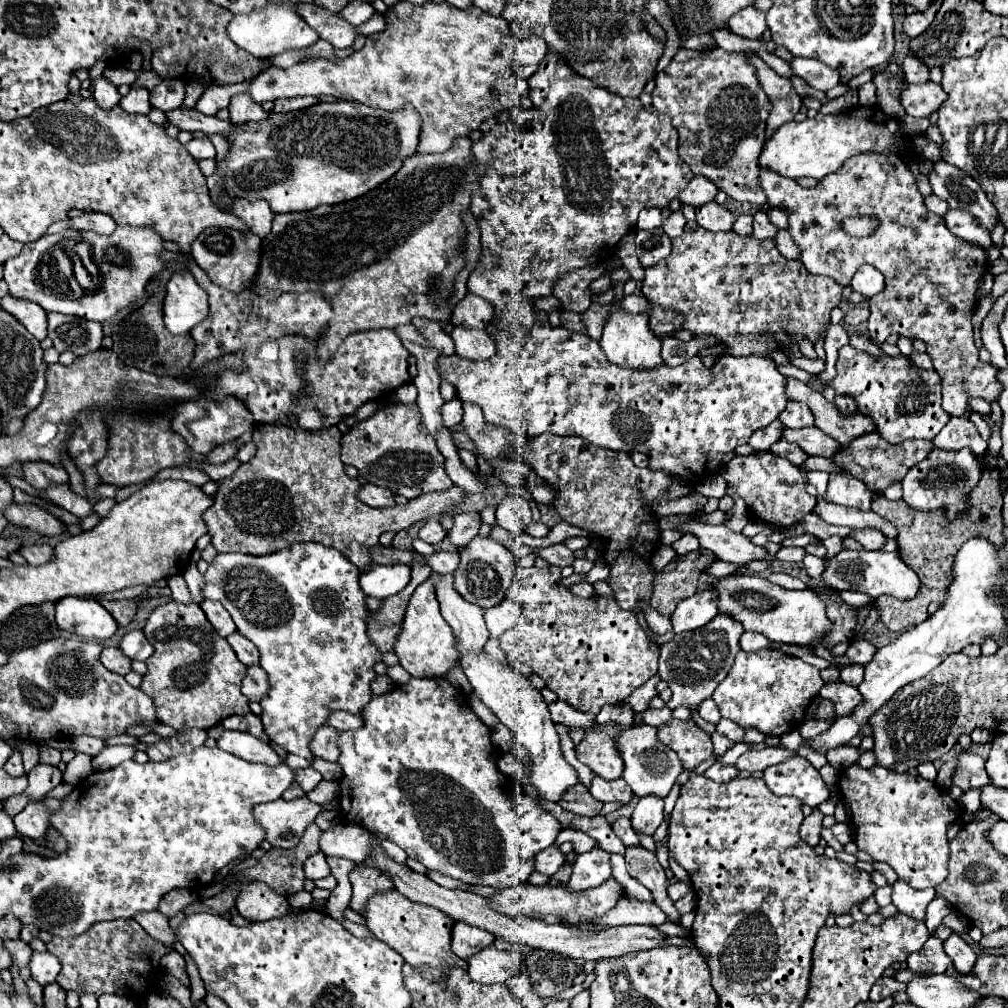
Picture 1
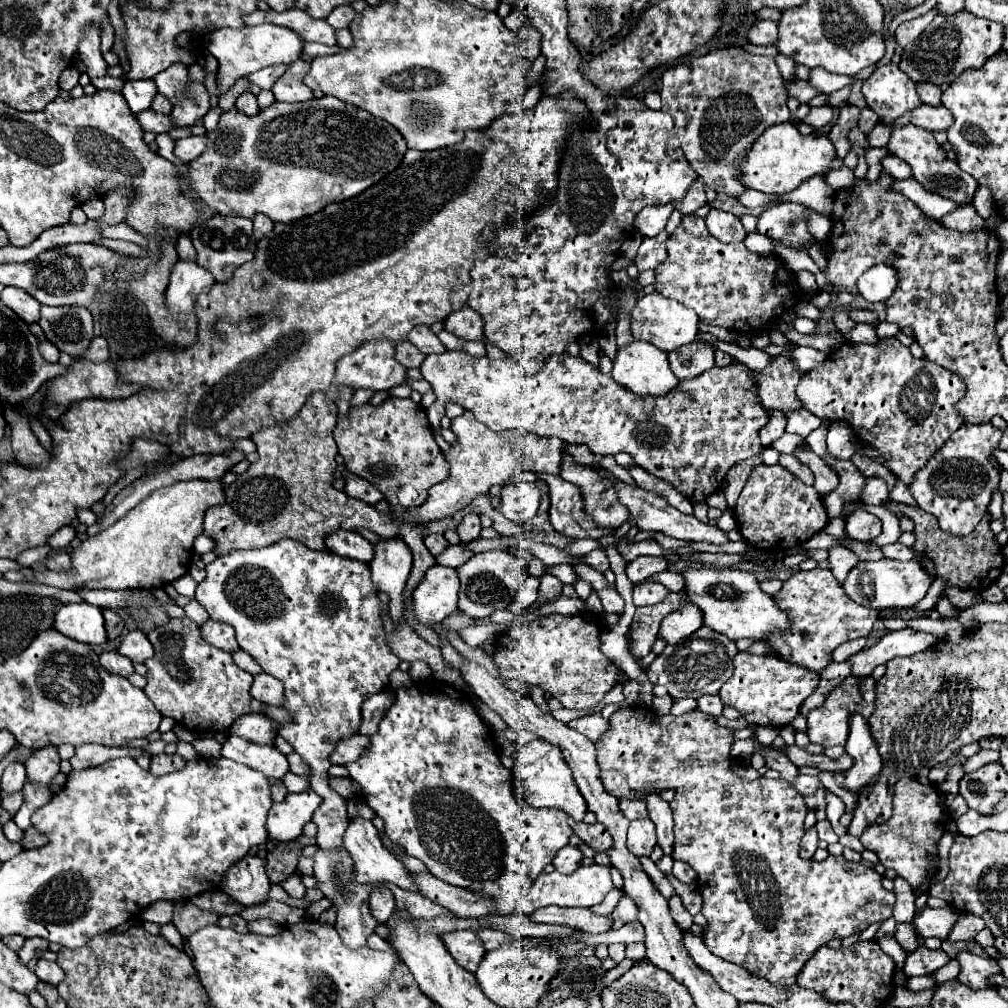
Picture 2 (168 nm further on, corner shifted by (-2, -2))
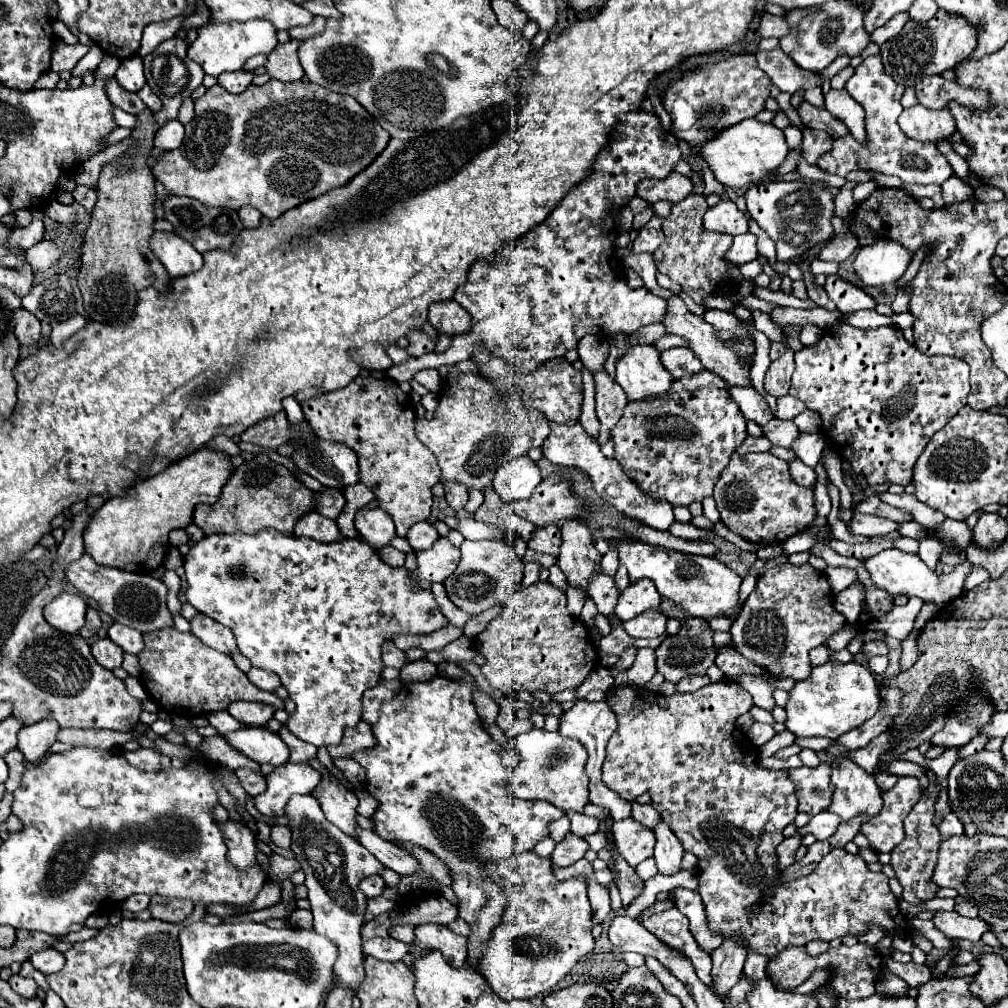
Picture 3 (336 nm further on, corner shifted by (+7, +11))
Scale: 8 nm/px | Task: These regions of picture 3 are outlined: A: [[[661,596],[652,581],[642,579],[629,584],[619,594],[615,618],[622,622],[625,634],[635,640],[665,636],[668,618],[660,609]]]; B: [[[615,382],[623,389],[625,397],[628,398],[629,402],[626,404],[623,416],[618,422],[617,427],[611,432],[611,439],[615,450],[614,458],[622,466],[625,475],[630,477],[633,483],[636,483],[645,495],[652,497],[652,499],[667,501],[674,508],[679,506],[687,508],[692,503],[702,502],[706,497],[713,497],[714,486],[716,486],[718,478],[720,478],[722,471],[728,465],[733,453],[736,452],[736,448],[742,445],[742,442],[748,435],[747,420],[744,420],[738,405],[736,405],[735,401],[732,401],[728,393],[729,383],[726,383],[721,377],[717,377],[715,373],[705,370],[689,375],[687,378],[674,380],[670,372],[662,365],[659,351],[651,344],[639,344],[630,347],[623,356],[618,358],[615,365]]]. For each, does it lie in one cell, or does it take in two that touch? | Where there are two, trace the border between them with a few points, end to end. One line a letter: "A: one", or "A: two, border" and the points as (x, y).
A: two, border (661, 612), (649, 609), (622, 622)
B: two, border (674, 380), (667, 391), (661, 396), (629, 402)

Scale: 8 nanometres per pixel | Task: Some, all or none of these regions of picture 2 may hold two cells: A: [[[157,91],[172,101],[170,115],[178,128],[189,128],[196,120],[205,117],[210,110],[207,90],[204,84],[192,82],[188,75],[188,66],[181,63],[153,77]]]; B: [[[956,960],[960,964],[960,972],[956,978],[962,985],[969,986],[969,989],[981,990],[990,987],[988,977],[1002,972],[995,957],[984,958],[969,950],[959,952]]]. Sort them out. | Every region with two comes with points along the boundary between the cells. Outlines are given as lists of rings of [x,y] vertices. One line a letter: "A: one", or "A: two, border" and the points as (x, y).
A: one
B: one

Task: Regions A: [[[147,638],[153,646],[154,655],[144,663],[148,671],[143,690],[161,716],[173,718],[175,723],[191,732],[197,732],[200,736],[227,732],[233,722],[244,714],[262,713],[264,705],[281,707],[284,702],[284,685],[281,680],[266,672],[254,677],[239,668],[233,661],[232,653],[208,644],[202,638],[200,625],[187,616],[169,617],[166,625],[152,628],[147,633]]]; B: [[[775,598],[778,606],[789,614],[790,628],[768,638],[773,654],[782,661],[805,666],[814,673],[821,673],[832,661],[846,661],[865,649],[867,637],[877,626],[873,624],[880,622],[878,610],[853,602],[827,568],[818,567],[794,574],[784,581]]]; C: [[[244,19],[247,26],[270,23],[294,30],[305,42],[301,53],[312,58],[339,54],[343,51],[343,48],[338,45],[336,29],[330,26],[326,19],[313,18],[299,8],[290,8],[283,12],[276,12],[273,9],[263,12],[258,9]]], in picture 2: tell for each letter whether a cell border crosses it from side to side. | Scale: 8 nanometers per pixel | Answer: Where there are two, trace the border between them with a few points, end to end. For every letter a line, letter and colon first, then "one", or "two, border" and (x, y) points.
A: two, border (254, 677), (249, 693), (264, 704)
B: two, border (866, 637), (861, 636), (841, 643), (832, 652), (833, 660)
C: two, border (305, 42), (316, 41), (328, 45), (337, 44)

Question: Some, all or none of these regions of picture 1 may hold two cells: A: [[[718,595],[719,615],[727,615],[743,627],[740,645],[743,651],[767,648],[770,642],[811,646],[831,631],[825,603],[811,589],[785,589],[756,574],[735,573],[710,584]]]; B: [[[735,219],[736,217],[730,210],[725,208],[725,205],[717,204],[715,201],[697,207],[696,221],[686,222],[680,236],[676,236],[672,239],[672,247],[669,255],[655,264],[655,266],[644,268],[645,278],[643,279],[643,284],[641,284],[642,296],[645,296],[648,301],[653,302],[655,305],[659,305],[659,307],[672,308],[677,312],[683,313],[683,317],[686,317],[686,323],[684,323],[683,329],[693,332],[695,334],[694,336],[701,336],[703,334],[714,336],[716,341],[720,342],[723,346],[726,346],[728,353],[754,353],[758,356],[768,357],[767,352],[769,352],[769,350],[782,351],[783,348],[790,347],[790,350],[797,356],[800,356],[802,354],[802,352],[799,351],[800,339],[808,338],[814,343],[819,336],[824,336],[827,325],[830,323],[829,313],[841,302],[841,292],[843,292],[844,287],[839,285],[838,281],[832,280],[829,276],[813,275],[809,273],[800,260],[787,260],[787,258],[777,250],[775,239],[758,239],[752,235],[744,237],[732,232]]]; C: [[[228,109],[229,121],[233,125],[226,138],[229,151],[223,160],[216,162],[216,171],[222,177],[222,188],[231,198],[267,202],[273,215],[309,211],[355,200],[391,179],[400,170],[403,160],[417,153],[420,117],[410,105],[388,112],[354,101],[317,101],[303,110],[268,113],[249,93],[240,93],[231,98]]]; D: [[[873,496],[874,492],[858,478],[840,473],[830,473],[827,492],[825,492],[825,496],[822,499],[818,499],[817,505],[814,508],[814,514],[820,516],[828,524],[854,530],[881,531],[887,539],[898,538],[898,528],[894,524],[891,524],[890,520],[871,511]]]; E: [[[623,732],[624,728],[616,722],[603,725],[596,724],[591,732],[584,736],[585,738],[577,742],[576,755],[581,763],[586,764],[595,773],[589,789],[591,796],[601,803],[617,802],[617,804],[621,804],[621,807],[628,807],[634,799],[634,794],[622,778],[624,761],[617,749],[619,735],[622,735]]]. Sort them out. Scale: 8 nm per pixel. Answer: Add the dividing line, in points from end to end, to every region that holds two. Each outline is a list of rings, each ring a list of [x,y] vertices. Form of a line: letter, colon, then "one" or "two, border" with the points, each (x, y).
A: two, border (744, 632), (756, 631), (762, 633), (770, 641)
B: two, border (695, 221), (710, 231), (731, 231)
C: two, border (269, 113), (261, 121), (246, 121), (233, 125)
D: two, border (822, 499), (827, 502), (847, 504), (860, 508), (863, 511), (870, 511)
E: two, border (595, 775), (599, 778), (610, 780), (621, 778)

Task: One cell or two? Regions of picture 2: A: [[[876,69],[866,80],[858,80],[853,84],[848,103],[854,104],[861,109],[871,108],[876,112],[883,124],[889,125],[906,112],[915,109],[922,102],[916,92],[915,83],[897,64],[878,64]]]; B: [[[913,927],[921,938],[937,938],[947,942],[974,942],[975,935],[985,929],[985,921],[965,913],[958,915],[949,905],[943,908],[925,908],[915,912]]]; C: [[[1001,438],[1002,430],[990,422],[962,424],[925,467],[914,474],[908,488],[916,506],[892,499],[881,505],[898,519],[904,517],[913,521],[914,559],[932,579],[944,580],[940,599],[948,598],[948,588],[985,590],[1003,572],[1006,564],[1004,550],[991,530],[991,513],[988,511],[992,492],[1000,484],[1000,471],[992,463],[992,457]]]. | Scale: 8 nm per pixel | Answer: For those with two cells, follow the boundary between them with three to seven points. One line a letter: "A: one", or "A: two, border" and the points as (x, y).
A: two, border (862, 81), (861, 93), (869, 107)
B: two, border (958, 915), (952, 927), (946, 939)
C: two, border (915, 506), (930, 513), (944, 531), (955, 535), (970, 533), (987, 510)

